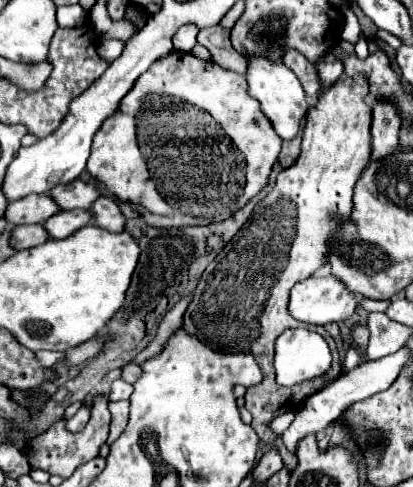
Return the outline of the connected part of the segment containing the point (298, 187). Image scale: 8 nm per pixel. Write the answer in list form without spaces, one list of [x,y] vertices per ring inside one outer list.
[[[343,74],[335,84],[331,84],[317,100],[317,104],[307,114],[307,126],[303,132],[301,142],[301,154],[295,160],[293,166],[287,170],[281,170],[277,176],[275,188],[255,206],[253,216],[249,222],[235,234],[235,238],[217,254],[217,258],[207,266],[203,272],[195,292],[193,300],[187,306],[187,312],[183,316],[183,328],[197,336],[203,344],[217,352],[251,352],[263,372],[261,384],[255,384],[253,388],[247,388],[245,392],[245,408],[253,414],[253,430],[257,432],[261,444],[271,444],[279,436],[269,428],[269,422],[275,416],[281,416],[285,412],[297,412],[301,410],[301,404],[313,396],[313,392],[319,392],[323,386],[333,382],[341,376],[341,358],[335,340],[329,338],[329,346],[333,350],[333,366],[329,378],[317,378],[313,382],[301,382],[291,388],[279,386],[275,382],[275,370],[273,370],[273,348],[275,340],[281,332],[287,328],[305,326],[303,322],[295,320],[289,314],[289,292],[291,288],[313,276],[325,262],[331,246],[327,244],[335,230],[341,228],[345,220],[349,220],[353,210],[353,188],[359,180],[361,172],[369,164],[371,154],[371,106],[367,102],[369,96],[369,82],[365,76],[347,76]]]

